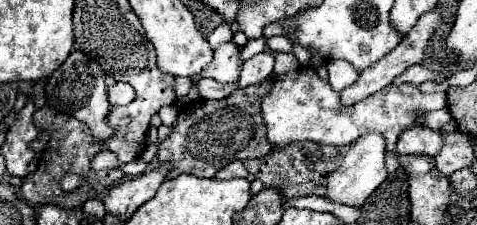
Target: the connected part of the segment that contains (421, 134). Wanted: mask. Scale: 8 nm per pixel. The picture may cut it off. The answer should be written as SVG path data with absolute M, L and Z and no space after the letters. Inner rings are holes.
M415 125L413 129L407 129L397 143L397 153L399 155L431 155L435 157L443 145L443 137L439 131L427 129L423 125Z

